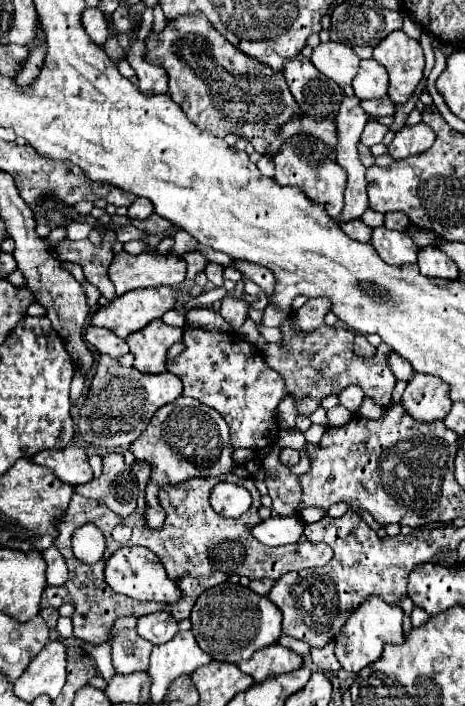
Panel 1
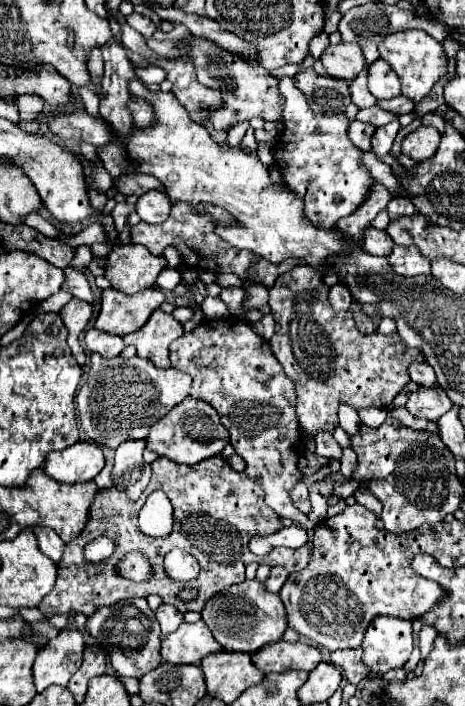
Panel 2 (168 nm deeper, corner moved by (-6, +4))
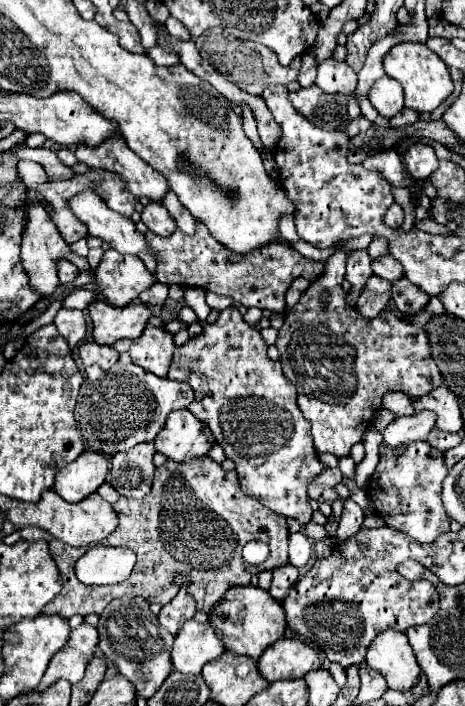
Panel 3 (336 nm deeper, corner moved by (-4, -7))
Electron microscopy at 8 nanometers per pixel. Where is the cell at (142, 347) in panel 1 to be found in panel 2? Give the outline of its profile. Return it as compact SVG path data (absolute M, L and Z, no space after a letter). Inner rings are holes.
M156 309L146 325L130 335L124 335L126 345L134 345L138 349L138 357L150 359L156 367L170 367L168 347L184 333L182 325L162 309Z

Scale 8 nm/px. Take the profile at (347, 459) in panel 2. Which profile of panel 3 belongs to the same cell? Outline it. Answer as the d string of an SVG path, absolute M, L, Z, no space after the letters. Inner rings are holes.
M346 498L344 508L342 508L342 518L338 522L336 538L346 540L348 536L352 536L362 526L362 522L364 522L364 510L352 498Z

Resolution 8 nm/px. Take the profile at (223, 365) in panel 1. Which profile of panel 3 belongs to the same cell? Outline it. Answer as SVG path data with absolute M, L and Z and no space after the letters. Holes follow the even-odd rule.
M230 306L220 312L216 324L208 324L200 336L190 338L184 346L176 348L168 378L192 386L194 402L188 410L192 410L198 420L208 424L216 442L236 464L244 492L272 512L306 524L312 518L312 508L306 502L306 486L324 470L324 466L318 462L316 448L312 448L312 436L308 436L308 422L296 404L296 388L292 388L280 368L280 362L272 360L266 348L268 344L262 340L258 328L246 324L238 308Z

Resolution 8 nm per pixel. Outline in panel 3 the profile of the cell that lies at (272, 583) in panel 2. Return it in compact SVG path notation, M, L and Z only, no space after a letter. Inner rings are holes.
M284 566L284 568L274 568L272 574L274 578L272 578L272 586L268 592L274 600L280 602L288 594L288 590L296 584L296 580L300 578L300 572L294 566Z

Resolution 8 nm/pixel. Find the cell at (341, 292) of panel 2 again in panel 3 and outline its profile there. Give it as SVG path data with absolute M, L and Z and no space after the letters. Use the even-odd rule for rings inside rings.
M356 250L352 252L352 256L348 258L348 264L346 264L346 280L352 284L346 300L348 304L356 304L358 296L362 294L364 286L366 286L366 280L372 276L372 270L370 270L370 262L372 258L368 256L366 250Z

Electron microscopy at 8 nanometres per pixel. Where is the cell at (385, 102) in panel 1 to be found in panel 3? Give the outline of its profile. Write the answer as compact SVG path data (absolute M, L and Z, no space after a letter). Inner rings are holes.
M402 108L396 116L390 118L390 124L396 126L396 128L402 128L402 126L408 126L408 124L414 124L418 120L418 114L408 110L408 108Z

